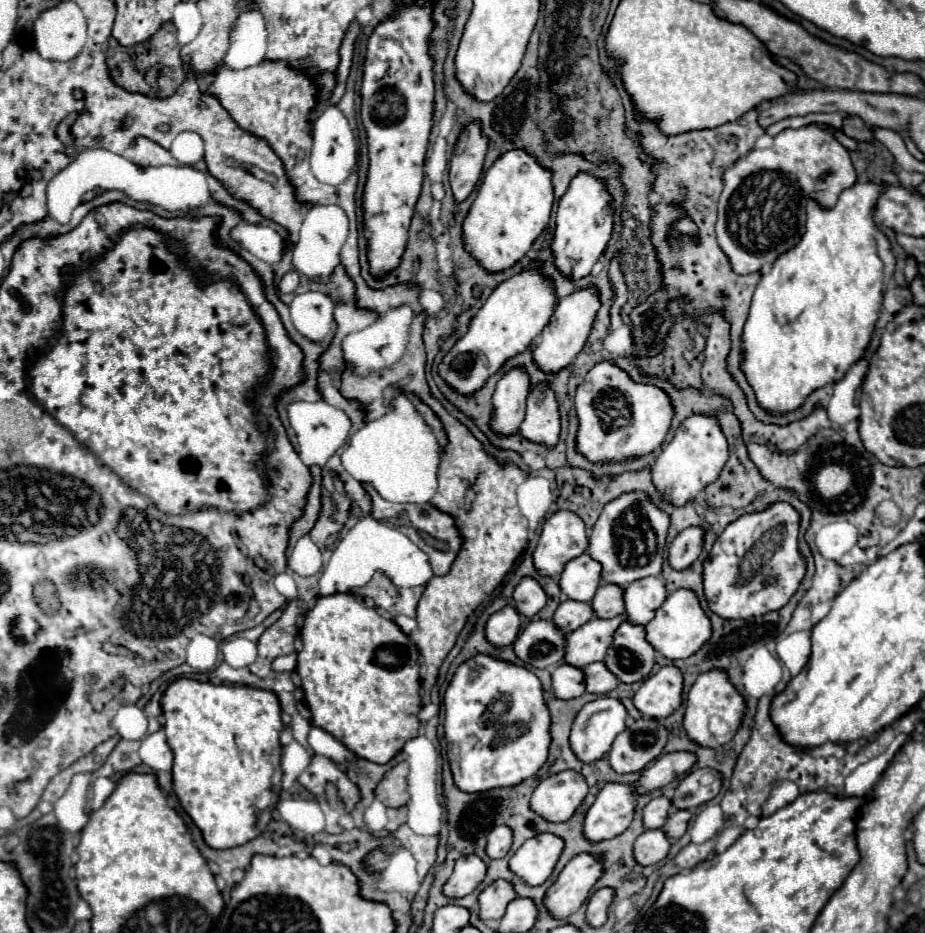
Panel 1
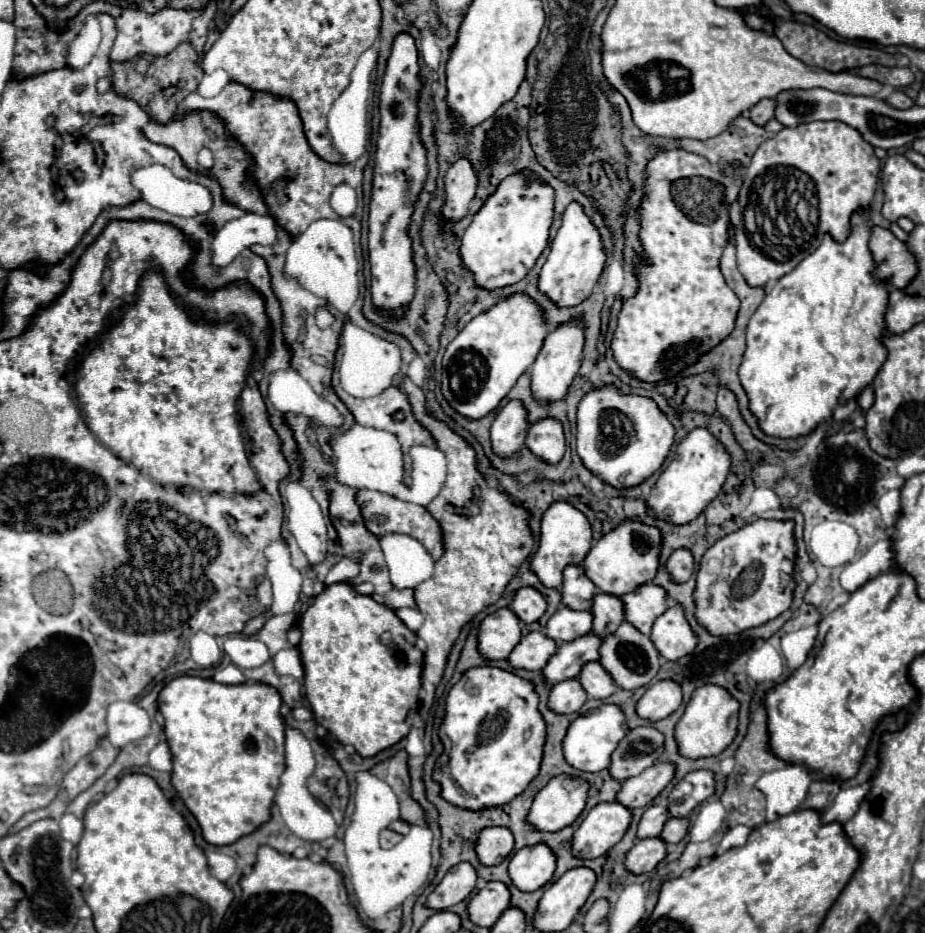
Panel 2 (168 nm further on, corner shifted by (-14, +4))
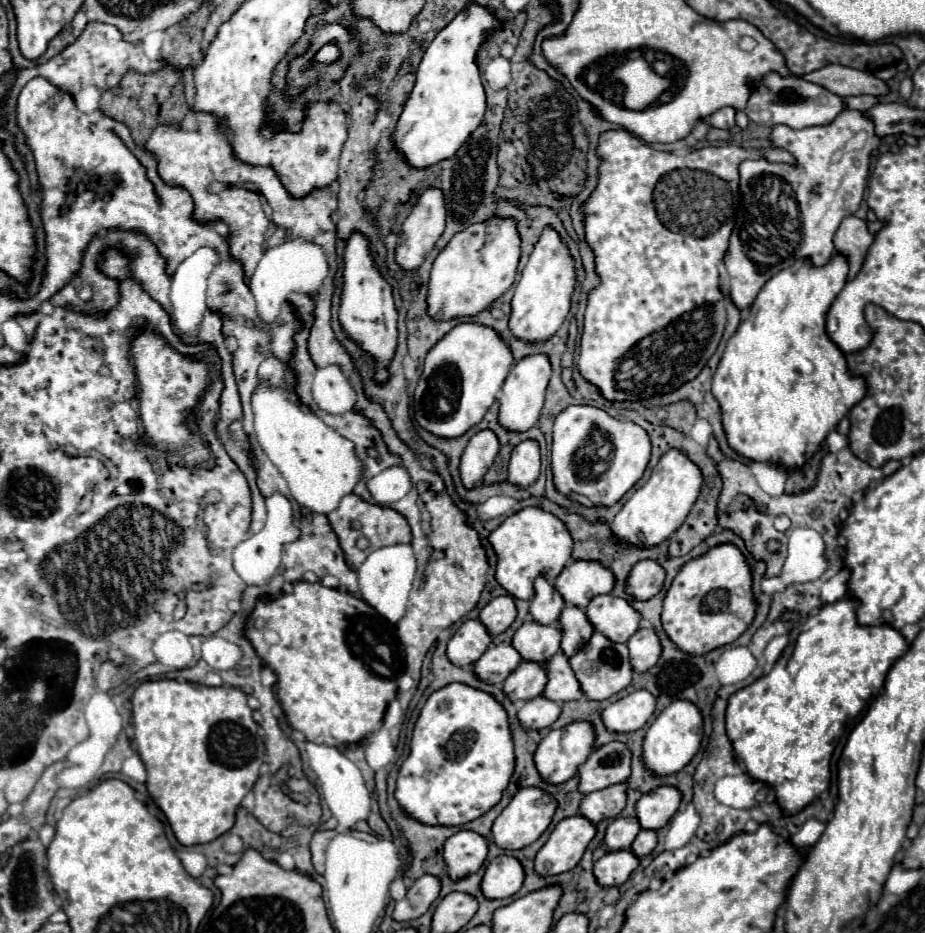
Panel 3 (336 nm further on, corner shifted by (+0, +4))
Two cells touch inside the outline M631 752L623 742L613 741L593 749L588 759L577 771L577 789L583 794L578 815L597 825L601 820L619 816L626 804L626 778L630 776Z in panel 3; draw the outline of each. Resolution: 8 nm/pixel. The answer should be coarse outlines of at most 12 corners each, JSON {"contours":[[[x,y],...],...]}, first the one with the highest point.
{"contours":[[[613,741],[593,749],[577,771],[581,794],[630,776],[631,752]],[[627,784],[583,795],[578,815],[594,825],[616,819]]]}

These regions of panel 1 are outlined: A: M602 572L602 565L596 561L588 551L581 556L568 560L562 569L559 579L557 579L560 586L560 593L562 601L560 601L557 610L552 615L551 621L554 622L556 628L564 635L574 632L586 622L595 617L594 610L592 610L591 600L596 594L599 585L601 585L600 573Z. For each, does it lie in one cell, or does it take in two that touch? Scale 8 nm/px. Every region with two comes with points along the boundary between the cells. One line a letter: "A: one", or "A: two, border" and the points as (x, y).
A: two, border (562, 599), (566, 598), (590, 603)

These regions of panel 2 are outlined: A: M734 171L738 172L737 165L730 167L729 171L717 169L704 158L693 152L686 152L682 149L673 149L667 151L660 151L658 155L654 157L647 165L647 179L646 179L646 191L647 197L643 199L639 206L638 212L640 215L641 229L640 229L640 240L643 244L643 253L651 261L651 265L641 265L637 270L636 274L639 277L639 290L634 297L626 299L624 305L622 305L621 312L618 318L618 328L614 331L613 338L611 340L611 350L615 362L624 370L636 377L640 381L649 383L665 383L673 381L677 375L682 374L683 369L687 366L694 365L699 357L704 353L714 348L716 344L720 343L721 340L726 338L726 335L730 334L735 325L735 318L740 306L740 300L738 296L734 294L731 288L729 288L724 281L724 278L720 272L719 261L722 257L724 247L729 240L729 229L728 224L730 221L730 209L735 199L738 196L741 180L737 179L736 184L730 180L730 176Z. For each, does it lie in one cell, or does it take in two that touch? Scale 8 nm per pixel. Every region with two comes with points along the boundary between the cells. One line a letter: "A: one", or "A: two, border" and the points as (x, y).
A: one

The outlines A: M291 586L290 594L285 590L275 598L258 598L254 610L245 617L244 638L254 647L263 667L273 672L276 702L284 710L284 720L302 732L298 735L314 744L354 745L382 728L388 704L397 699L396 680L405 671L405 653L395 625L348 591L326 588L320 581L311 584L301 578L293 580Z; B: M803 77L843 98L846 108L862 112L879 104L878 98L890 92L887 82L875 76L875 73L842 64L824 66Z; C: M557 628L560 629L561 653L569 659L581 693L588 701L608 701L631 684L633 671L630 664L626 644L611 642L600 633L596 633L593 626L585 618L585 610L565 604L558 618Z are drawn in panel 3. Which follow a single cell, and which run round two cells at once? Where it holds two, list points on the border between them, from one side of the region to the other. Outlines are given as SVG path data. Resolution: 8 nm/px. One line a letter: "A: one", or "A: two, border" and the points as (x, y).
A: one
B: two, border (877, 98), (873, 95), (862, 94), (848, 95), (843, 99)
C: two, border (594, 630), (591, 636), (569, 659)

